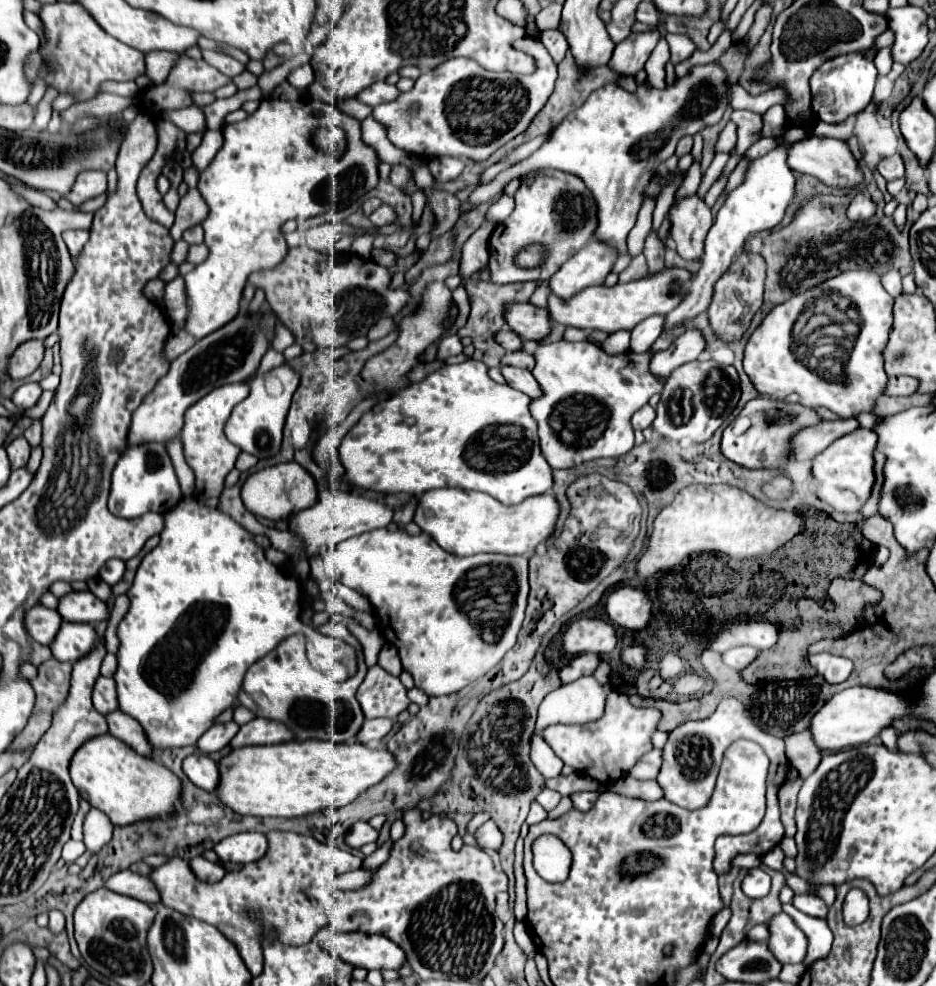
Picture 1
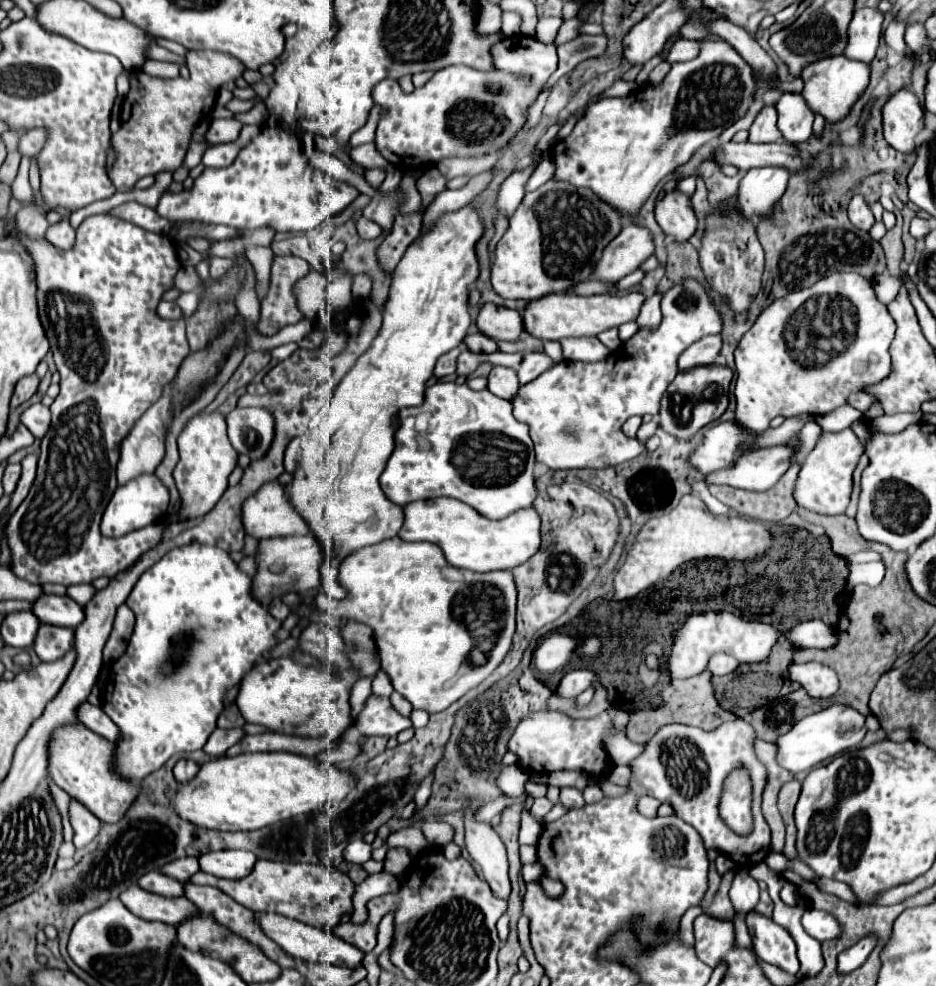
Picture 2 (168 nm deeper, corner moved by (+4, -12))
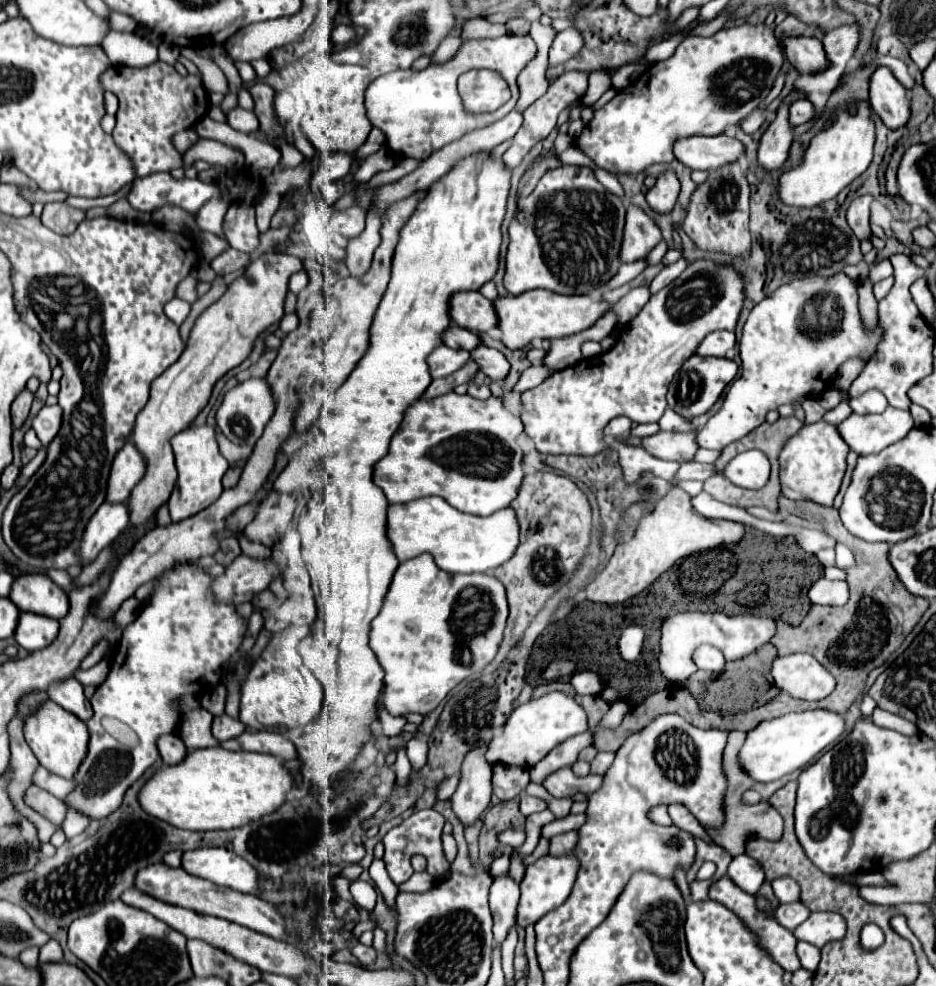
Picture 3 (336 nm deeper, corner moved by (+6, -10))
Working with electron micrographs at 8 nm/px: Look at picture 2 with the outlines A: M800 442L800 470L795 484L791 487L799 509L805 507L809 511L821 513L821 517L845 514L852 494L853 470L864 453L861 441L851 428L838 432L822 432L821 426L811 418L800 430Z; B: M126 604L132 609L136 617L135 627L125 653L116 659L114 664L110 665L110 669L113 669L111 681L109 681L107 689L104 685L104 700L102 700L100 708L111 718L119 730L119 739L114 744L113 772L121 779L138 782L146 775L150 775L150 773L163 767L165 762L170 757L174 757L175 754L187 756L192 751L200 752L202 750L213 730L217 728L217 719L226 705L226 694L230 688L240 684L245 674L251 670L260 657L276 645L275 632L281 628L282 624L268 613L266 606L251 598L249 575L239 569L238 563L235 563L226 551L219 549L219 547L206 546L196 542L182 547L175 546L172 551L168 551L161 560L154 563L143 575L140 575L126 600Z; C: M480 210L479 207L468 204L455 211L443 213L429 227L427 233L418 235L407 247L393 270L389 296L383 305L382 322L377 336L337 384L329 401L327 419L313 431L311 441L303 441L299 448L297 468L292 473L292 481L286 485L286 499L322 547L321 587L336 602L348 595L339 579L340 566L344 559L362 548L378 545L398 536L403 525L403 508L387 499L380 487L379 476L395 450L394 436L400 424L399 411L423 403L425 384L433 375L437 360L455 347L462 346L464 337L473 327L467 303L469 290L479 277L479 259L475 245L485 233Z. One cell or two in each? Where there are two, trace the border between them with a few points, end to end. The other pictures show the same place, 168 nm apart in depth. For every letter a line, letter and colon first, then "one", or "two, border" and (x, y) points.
A: two, border (822, 432), (813, 447), (801, 462)
B: one
C: one

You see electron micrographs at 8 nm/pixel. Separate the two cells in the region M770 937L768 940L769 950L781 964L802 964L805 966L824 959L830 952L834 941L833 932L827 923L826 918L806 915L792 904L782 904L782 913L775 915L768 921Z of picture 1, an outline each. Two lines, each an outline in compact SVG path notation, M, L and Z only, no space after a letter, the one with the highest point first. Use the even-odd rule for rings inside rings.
M782 904L782 912L787 913L808 939L807 956L805 966L814 963L819 959L824 959L830 952L834 941L833 932L827 923L826 918L806 915L792 904Z
M782 912L768 921L769 950L781 964L802 964L808 950L808 939L787 913Z

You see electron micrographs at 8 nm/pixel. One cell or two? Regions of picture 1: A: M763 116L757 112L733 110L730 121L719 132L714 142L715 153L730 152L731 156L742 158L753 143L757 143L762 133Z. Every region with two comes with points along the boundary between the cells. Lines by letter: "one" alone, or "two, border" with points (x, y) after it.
A: two, border (730, 121), (735, 125), (735, 143), (730, 152)

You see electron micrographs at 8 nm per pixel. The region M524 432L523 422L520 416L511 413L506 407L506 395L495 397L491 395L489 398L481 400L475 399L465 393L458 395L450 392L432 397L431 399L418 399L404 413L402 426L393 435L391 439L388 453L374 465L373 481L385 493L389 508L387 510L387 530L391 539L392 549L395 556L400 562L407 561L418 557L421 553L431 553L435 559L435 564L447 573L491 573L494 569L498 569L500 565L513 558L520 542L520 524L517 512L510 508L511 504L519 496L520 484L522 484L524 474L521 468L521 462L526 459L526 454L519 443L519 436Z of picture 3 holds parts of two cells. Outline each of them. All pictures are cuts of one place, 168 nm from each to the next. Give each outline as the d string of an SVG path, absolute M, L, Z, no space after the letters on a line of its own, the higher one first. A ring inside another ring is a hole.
M450 392L431 399L418 399L405 410L402 426L393 435L388 453L375 463L373 481L385 493L389 504L409 503L422 497L436 496L463 513L490 516L510 507L519 496L524 478L521 462L526 459L526 454L517 441L523 432L520 416L506 407L506 395L491 395L481 400L467 393L458 395Z
M436 496L389 504L387 530L392 549L400 562L428 552L439 568L452 574L491 573L513 558L520 542L519 517L513 508L507 507L490 516L480 517L463 513Z

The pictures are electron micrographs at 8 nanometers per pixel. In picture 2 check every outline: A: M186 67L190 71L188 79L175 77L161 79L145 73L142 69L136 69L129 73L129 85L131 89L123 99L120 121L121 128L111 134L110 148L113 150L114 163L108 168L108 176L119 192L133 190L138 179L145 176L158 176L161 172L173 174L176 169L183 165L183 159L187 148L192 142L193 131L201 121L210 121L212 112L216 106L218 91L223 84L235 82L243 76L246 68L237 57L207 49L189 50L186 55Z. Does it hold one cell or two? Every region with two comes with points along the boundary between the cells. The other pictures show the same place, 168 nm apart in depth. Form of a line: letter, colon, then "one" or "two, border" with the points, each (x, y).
A: one

